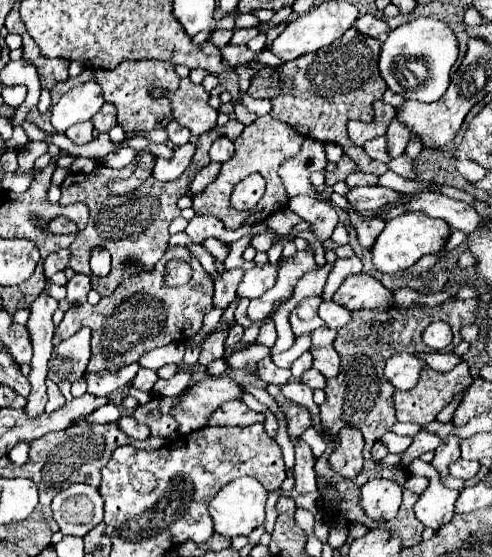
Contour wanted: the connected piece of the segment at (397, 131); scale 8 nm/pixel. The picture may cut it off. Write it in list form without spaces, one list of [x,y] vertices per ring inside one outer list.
[[[397,119],[391,121],[391,125],[389,125],[385,137],[387,138],[388,154],[393,159],[402,155],[409,143],[409,139],[411,139],[409,131],[407,131],[407,129],[397,121]]]

